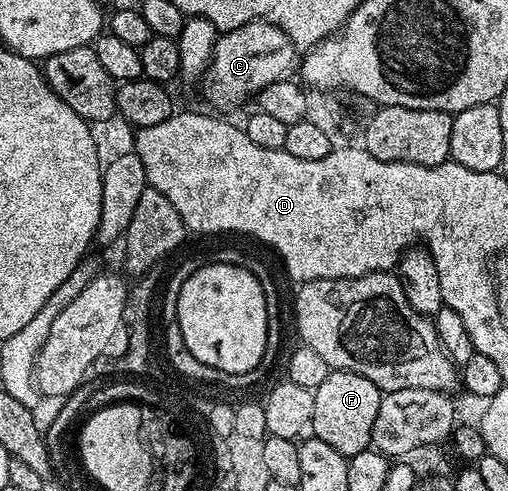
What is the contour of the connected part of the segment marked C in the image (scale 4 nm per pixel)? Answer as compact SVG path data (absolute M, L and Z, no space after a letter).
M255 20L217 35L206 73L208 100L216 108L232 108L243 100L251 101L263 88L279 85L291 68L293 71L297 60L298 49L290 37L265 20Z

